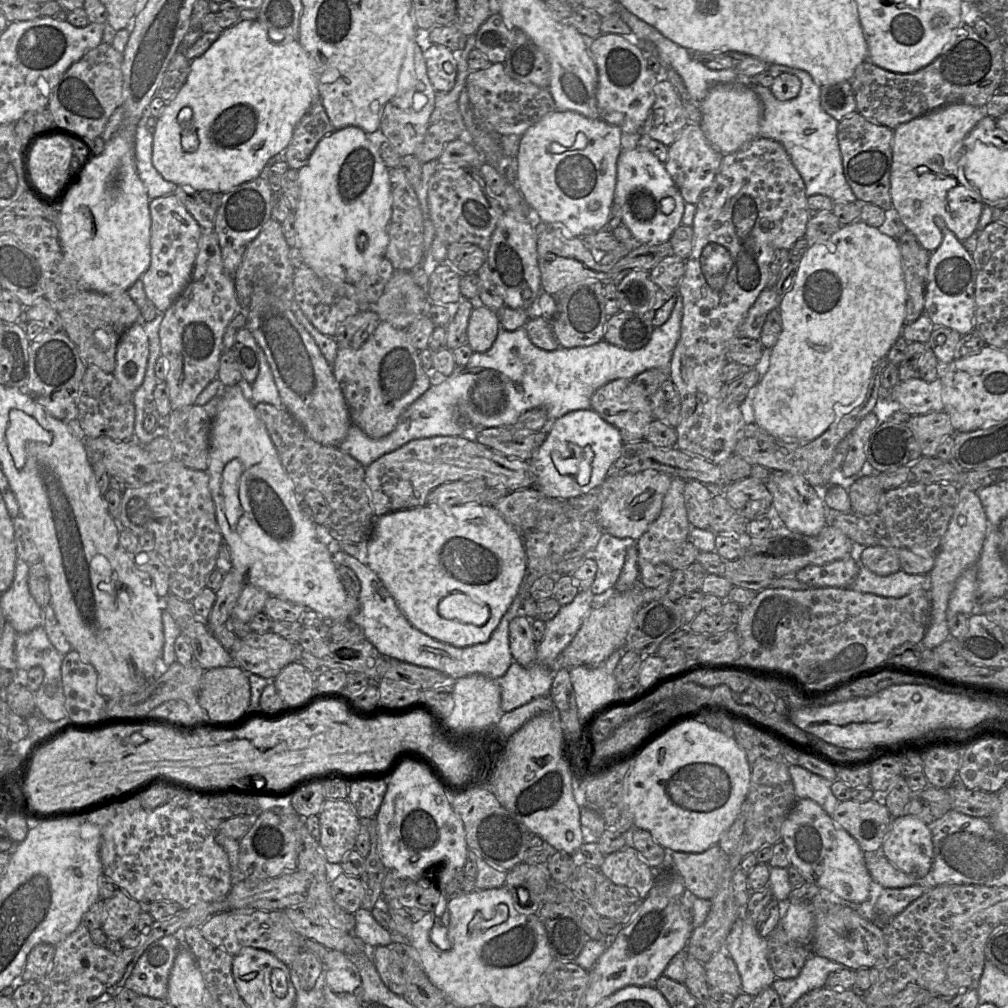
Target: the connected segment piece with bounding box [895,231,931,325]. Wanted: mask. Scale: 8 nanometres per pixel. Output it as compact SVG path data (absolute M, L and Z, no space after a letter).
M910 232L897 238L906 286L905 325L916 321L924 313L928 261L931 252L925 250Z

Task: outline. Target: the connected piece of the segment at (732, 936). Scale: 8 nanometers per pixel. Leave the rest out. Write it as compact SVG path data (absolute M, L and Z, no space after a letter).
M741 914L727 936L724 950L737 967L743 993L755 997L772 986L776 976L768 960L767 938L759 935L755 921Z

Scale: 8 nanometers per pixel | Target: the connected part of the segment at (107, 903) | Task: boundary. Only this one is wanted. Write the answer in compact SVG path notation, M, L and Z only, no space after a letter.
M118 888L111 898L103 901L102 929L108 938L120 940L135 928L144 905Z

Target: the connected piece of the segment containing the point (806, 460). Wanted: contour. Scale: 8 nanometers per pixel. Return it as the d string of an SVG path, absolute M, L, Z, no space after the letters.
M886 357L874 364L864 401L816 439L811 441L801 441L796 438L781 439L767 433L753 422L745 425L734 453L740 455L750 465L761 465L771 471L788 472L803 478L816 489L824 489L829 484L834 470L836 470L832 468L832 459L837 445L855 429L867 414L873 411L877 400L880 398L881 378L888 364Z

